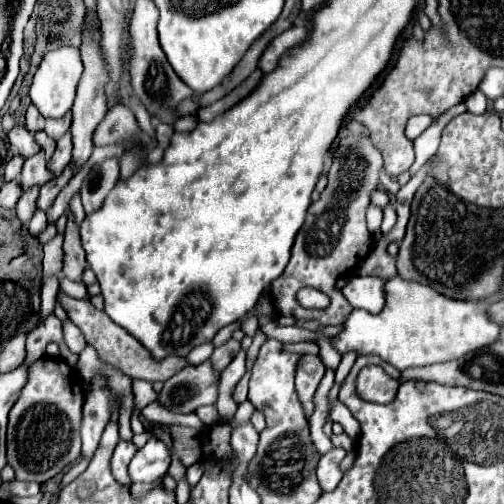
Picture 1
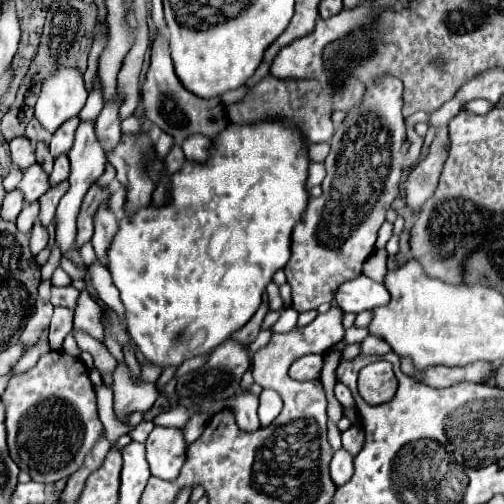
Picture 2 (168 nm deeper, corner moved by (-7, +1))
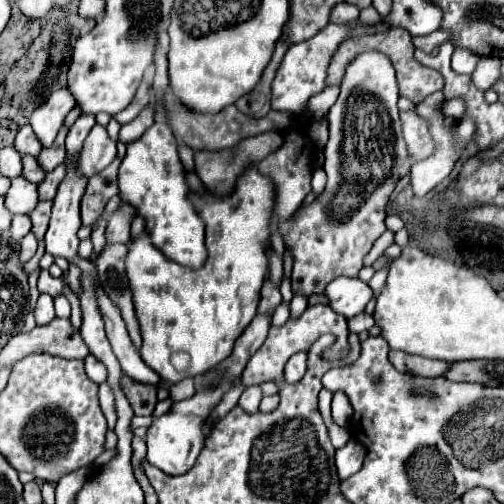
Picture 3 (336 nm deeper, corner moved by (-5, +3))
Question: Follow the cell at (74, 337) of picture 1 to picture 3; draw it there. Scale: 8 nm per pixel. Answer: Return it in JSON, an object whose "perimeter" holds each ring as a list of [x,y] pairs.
{"perimeter":[[[88,355],[84,360],[85,371],[88,377],[97,384],[106,382],[107,369],[93,355]]]}

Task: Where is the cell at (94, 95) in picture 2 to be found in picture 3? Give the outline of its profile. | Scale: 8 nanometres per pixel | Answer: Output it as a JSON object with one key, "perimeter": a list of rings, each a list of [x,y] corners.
{"perimeter":[[[80,115],[76,119],[76,123],[70,127],[70,131],[66,135],[66,157],[68,159],[74,159],[80,155],[82,143],[94,125],[96,125],[96,121],[92,115]]]}

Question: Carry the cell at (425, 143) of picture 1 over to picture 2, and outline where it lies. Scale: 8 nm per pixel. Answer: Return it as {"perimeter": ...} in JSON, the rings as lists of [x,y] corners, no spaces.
{"perimeter":[[[474,99],[474,101],[468,101],[462,109],[470,111],[470,113],[488,113],[492,109],[492,103],[484,101],[484,99]]]}

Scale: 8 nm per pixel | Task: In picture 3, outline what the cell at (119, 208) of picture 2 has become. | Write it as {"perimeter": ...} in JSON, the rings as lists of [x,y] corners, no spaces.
{"perimeter":[[[102,221],[98,227],[94,227],[94,231],[92,231],[92,243],[94,243],[94,251],[92,251],[92,255],[90,255],[90,259],[88,261],[96,261],[96,255],[98,253],[102,253],[102,249],[104,249],[104,245],[106,245],[106,239],[104,239],[104,229],[106,229],[106,221]]]}

